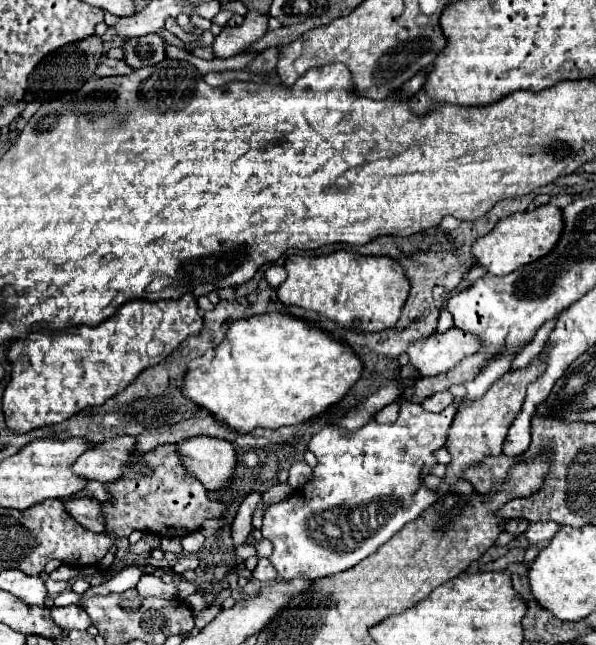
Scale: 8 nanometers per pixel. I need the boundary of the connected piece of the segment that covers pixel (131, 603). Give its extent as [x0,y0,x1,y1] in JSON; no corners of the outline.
[120,576,181,609]

